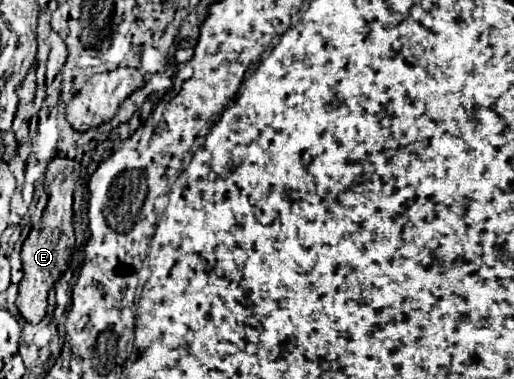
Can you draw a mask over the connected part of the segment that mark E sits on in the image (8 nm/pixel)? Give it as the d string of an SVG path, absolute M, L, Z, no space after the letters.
M72 161L64 171L52 177L48 187L48 205L44 209L42 221L32 227L21 249L22 269L24 279L20 281L20 293L16 299L16 305L30 323L38 323L46 315L46 297L52 289L52 285L58 281L58 277L66 271L66 263L70 259L68 249L74 247L74 227L72 227L72 193L74 185L80 177L80 163Z

